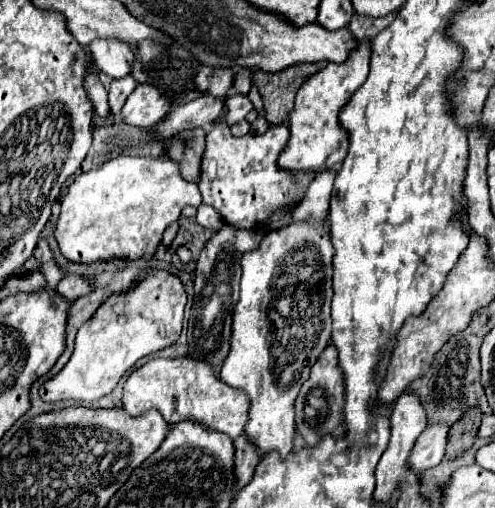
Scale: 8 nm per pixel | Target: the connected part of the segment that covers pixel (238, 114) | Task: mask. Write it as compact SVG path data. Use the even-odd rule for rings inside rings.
M236 93L232 97L226 97L226 105L228 105L228 113L226 113L226 123L228 125L246 119L246 115L250 111L254 111L254 105L252 105L250 97L248 95L242 95L242 93Z

